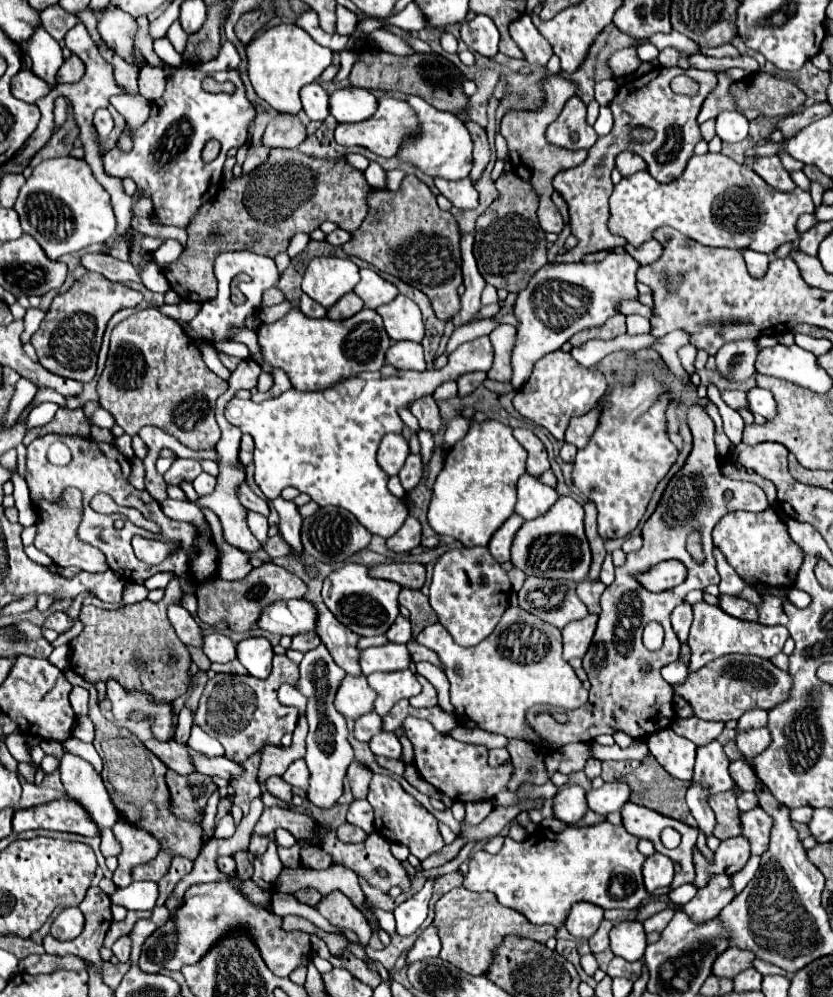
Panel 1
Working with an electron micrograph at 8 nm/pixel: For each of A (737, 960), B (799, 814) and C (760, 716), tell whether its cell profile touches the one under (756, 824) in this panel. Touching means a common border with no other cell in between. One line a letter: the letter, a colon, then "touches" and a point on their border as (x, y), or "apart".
A: apart
B: apart
C: apart

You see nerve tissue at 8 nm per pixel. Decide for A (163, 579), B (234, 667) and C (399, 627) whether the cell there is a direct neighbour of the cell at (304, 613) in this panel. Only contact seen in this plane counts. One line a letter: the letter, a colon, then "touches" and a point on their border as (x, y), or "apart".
A: apart
B: apart
C: apart

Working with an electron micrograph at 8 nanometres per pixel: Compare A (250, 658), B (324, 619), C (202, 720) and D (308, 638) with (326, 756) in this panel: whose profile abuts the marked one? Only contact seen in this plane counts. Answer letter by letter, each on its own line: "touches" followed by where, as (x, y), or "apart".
A: apart
B: touches (332, 658)
C: touches (299, 674)
D: touches (314, 648)

